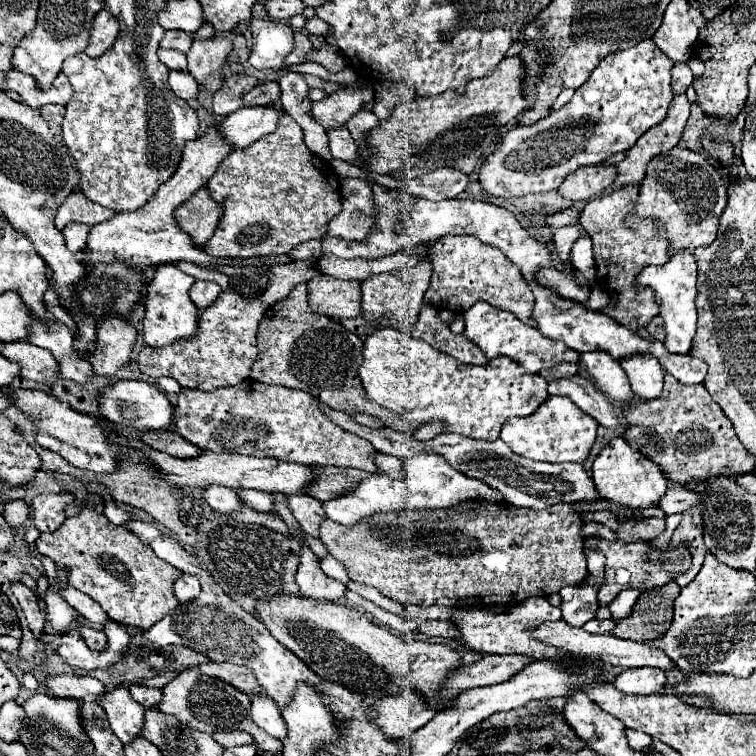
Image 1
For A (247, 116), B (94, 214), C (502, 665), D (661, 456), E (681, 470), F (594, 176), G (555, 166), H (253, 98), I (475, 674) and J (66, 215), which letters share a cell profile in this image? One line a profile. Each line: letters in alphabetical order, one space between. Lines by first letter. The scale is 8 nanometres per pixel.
A
B J
C I
D E
F
G
H

